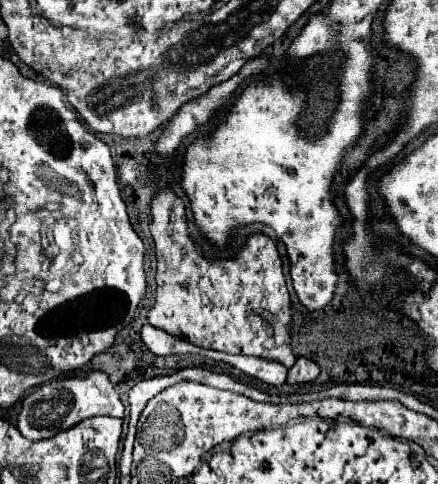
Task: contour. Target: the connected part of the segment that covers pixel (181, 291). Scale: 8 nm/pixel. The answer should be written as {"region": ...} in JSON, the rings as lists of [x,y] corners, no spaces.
{"region":[[[170,188],[160,190],[152,200],[150,232],[156,242],[158,288],[156,304],[148,312],[148,324],[200,348],[266,358],[286,368],[296,362],[288,346],[292,322],[290,296],[282,274],[282,260],[270,238],[262,234],[250,236],[236,260],[206,258],[190,240],[184,204]]]}

